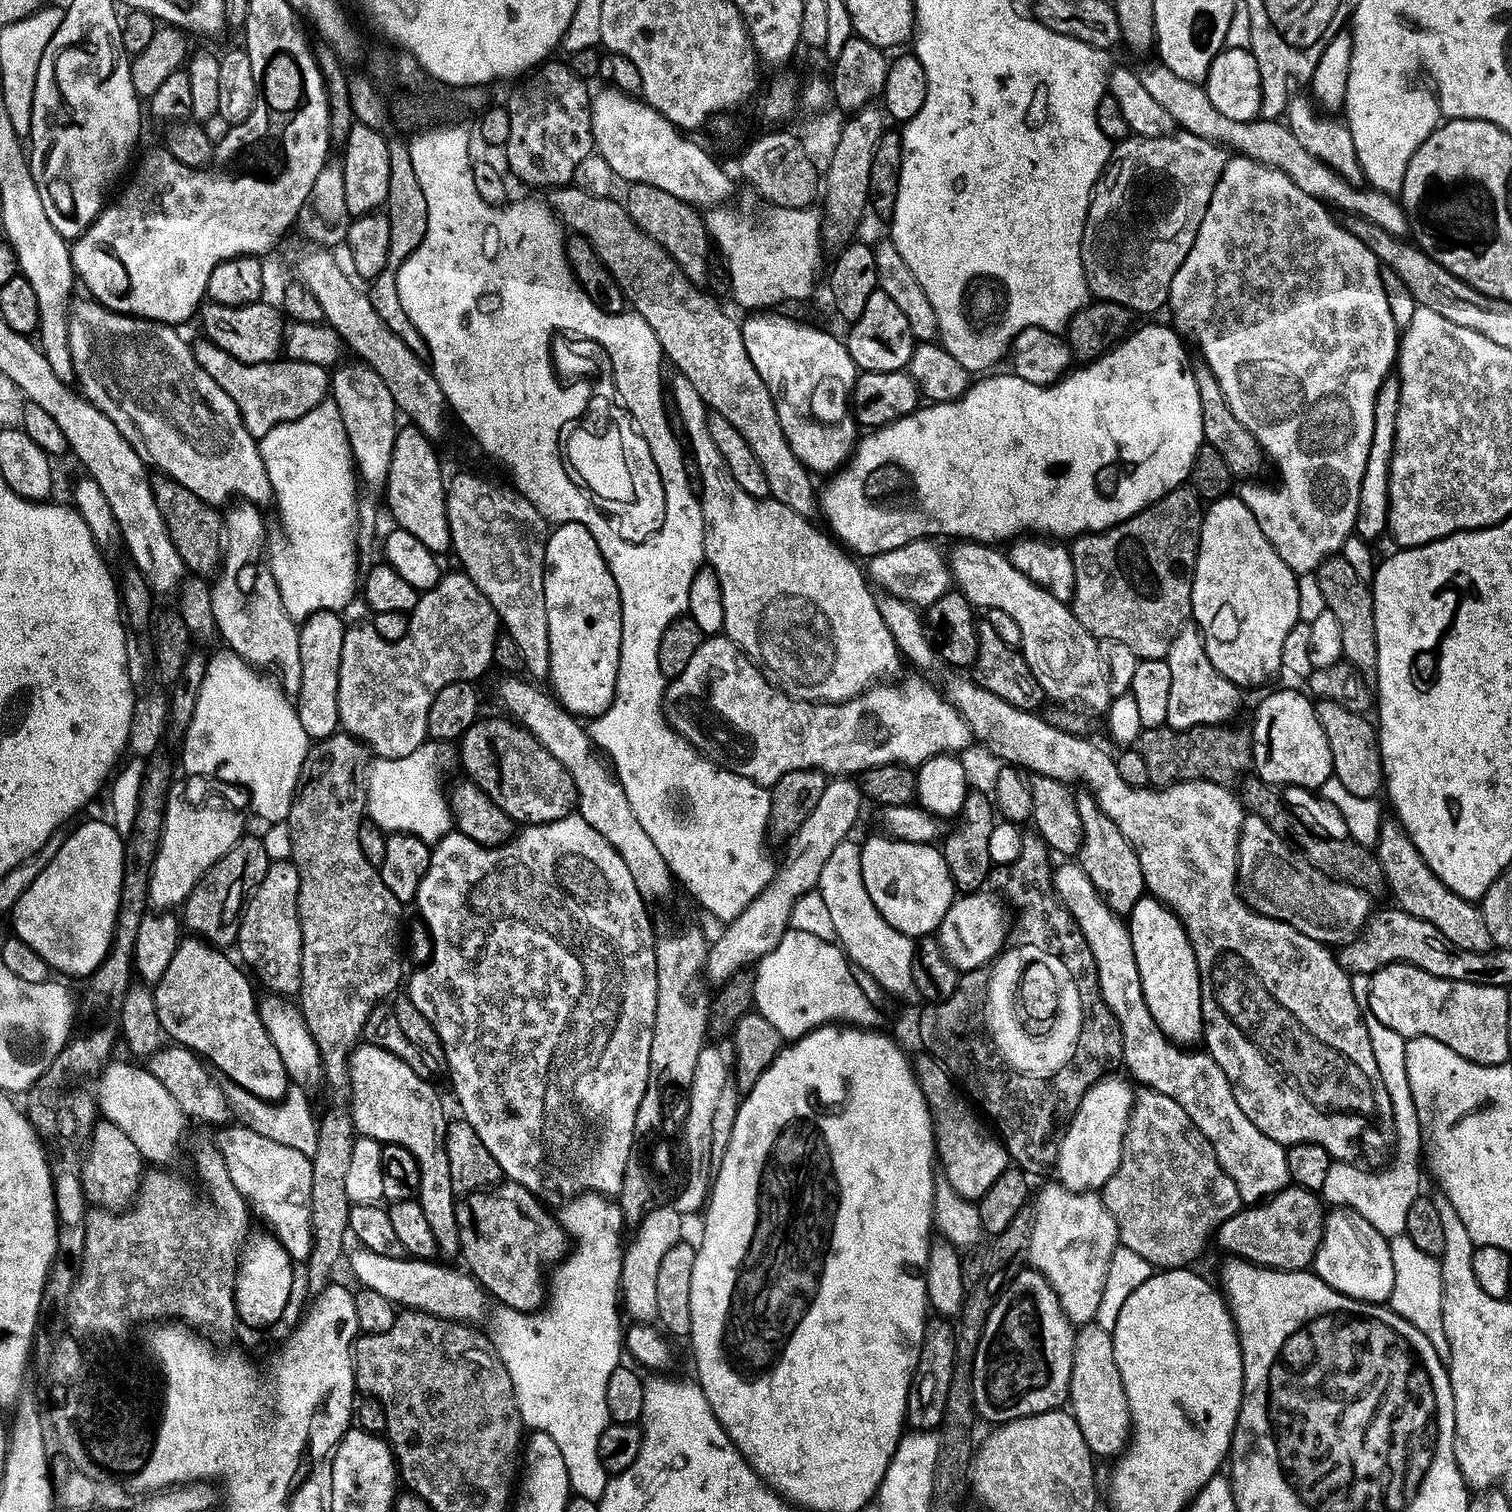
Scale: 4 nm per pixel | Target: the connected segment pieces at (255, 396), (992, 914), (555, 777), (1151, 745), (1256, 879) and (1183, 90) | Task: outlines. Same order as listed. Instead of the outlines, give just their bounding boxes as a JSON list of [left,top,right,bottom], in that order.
[[236,362,330,441],[936,892,1008,974],[458,719,577,826],[1138,725,1255,787],[1238,815,1338,945],[1139,62,1409,238]]

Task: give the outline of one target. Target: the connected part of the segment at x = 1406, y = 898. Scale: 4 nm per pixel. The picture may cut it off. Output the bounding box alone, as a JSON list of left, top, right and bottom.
[1378,826,1494,953]

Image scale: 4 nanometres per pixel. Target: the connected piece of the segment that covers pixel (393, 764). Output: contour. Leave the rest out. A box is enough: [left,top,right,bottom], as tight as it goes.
[366,742,454,846]

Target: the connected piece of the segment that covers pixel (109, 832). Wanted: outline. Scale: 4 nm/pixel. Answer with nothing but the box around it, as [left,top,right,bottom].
[12,822,125,978]

